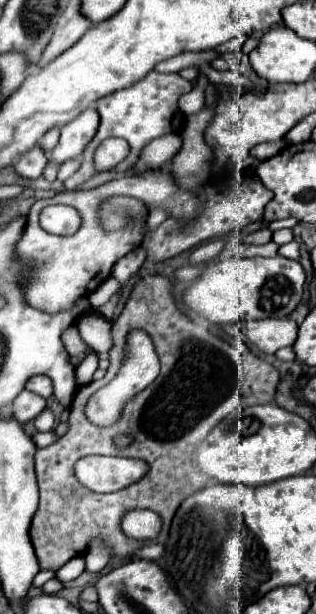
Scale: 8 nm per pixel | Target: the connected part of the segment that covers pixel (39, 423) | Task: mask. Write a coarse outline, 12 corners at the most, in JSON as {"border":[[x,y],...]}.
{"border":[[46,409],[34,419],[38,431],[54,427],[54,413]]}

